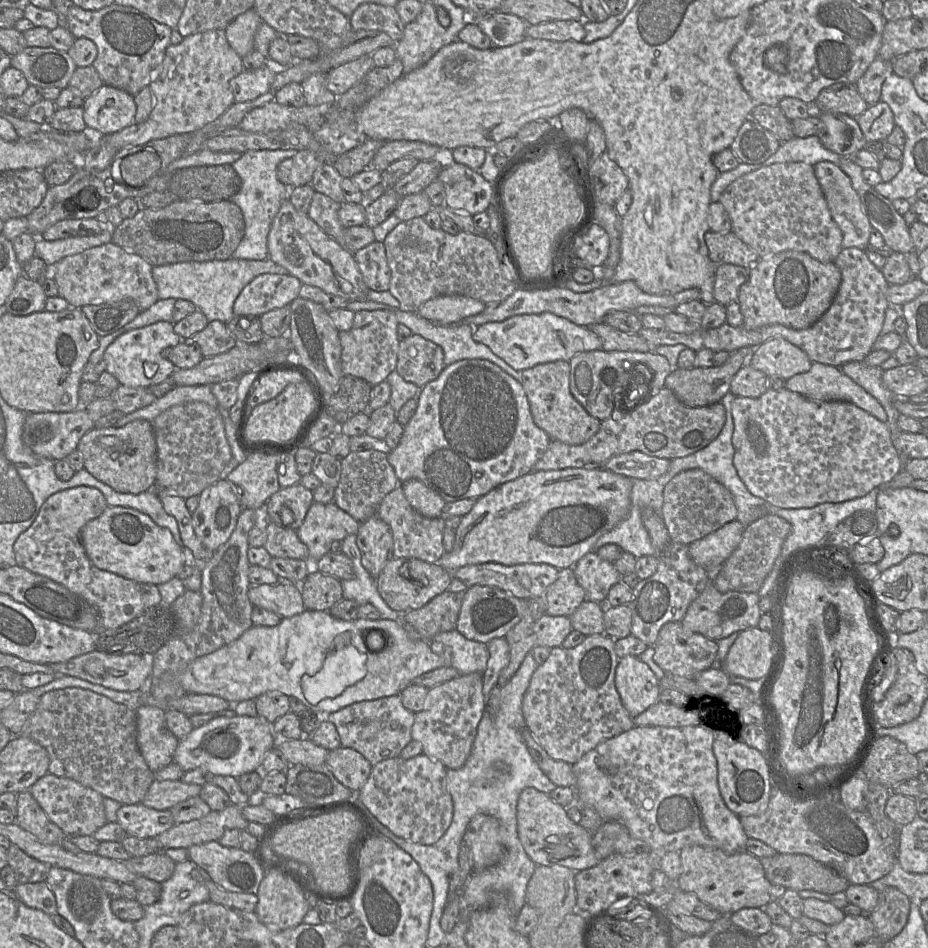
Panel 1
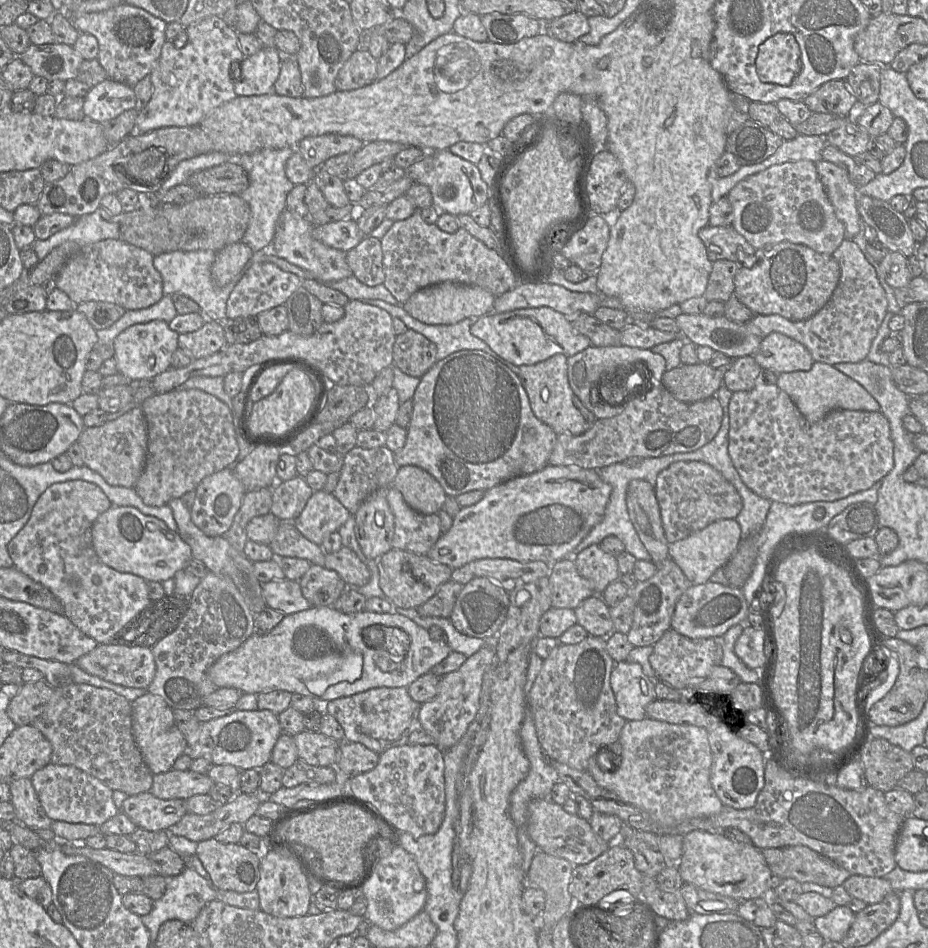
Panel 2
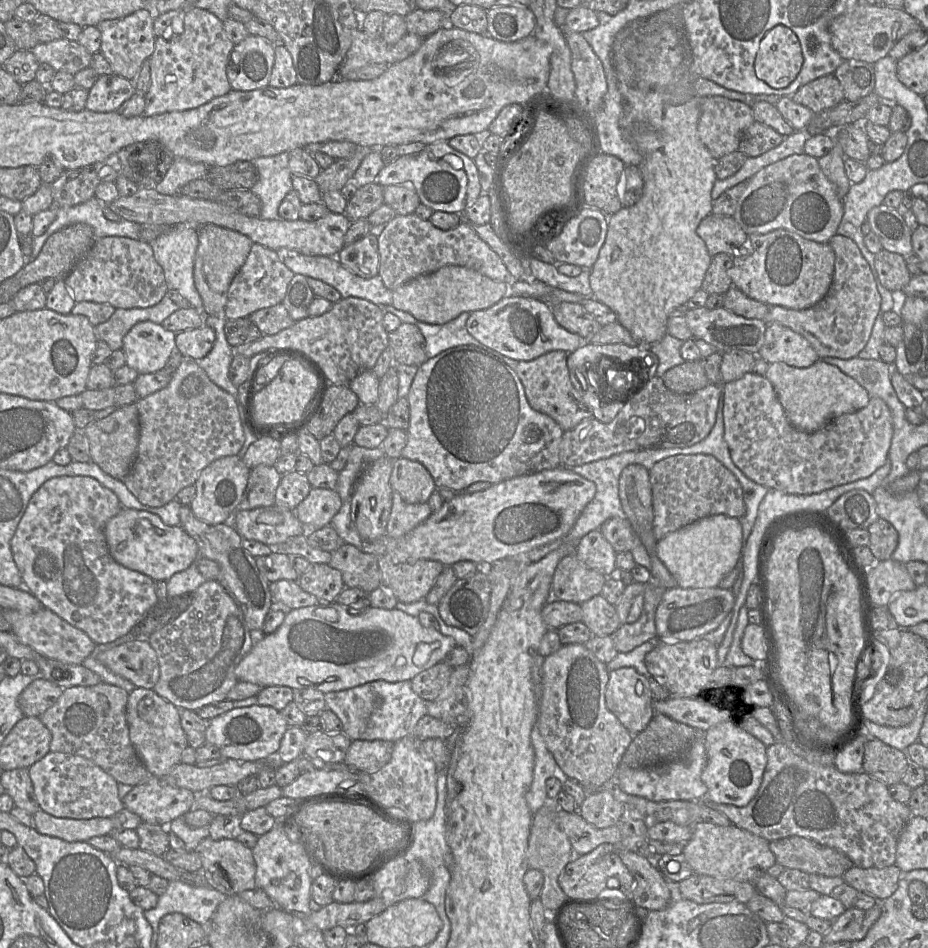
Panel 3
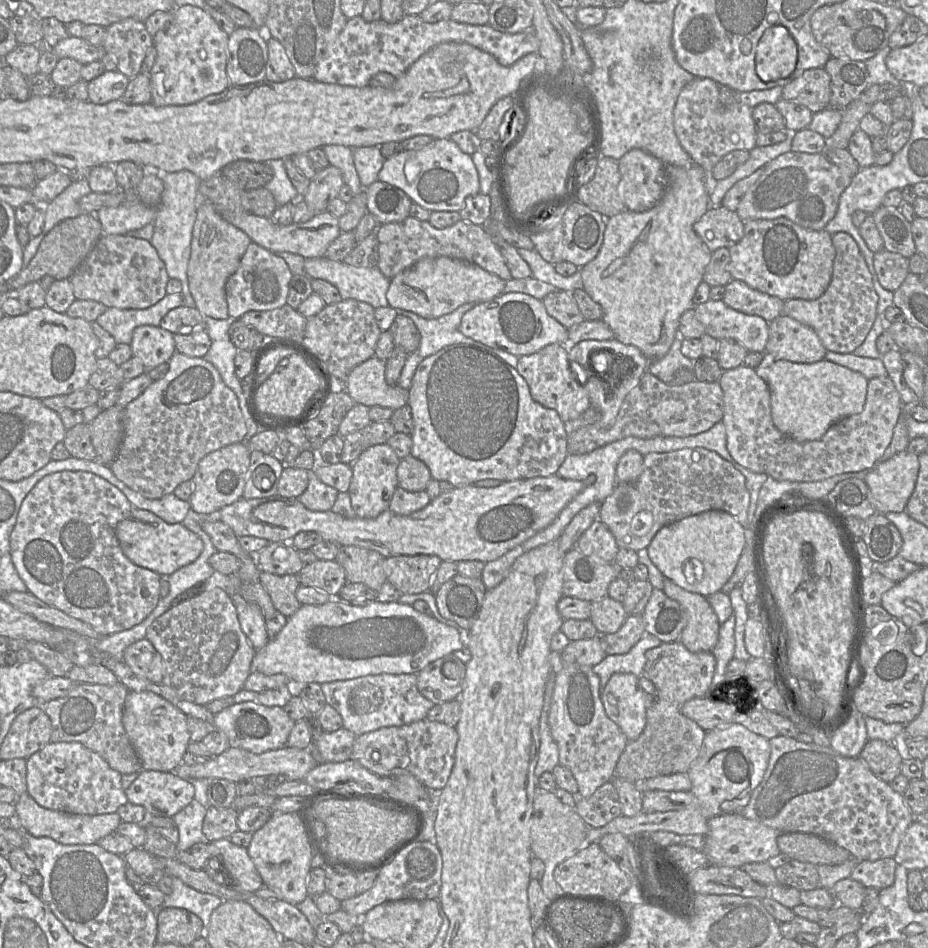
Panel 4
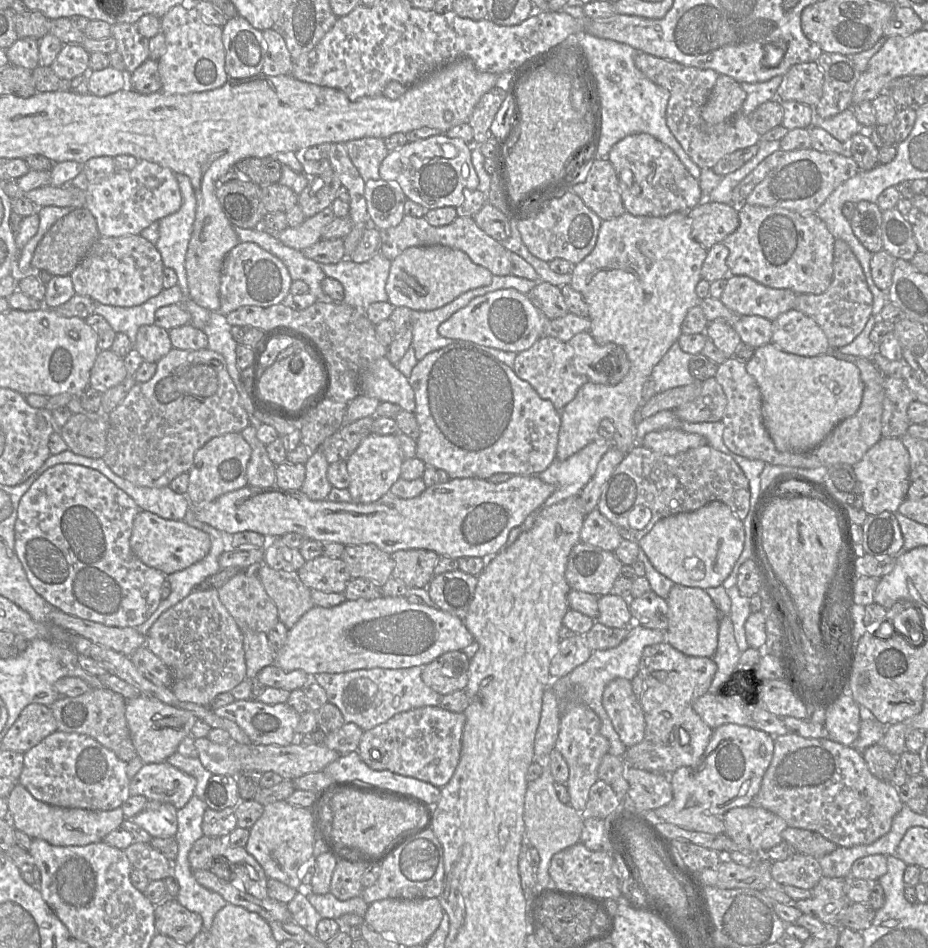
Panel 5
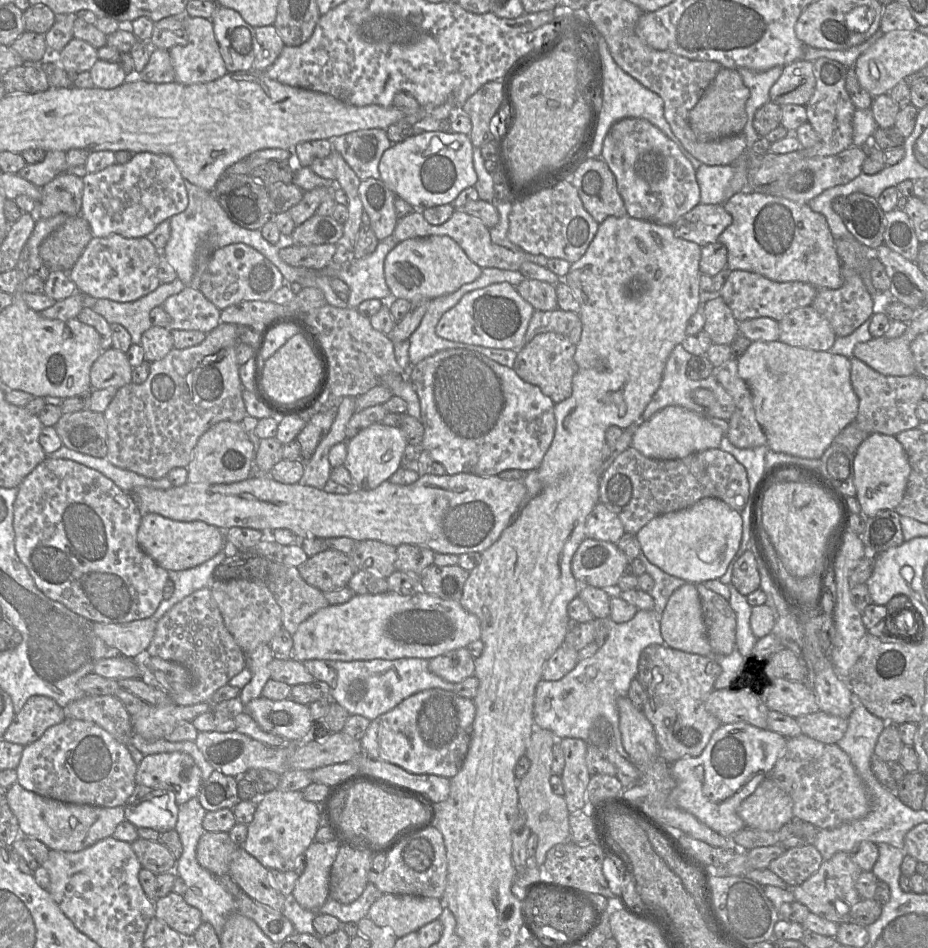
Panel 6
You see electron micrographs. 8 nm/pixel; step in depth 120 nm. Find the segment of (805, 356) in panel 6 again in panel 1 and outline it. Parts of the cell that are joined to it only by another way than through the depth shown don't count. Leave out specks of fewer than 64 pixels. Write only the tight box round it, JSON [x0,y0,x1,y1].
[784,362,887,421]

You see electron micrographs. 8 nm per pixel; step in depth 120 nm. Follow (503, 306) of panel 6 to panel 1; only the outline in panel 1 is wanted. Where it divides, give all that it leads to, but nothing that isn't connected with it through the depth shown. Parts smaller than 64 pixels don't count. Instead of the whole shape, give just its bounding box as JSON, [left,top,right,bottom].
[472,312,602,371]

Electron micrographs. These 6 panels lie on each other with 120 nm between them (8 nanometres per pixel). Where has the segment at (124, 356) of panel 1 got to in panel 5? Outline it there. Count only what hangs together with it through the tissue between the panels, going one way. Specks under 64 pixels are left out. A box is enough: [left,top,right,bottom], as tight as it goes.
[134,324,172,363]

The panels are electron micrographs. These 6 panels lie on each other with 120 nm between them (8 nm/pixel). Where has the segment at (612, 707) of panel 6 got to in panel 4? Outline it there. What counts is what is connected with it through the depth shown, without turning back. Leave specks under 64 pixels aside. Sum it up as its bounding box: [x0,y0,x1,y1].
[593,631,661,692]

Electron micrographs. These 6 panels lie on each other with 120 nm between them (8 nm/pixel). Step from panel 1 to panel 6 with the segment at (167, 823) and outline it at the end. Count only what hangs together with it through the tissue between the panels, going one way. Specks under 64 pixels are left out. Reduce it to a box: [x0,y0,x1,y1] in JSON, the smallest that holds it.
[135,752,202,805]

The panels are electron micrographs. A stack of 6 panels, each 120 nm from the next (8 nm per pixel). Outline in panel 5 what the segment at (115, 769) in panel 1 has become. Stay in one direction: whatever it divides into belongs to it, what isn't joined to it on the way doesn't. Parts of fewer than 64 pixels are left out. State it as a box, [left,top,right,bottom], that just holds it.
[50,688,137,763]

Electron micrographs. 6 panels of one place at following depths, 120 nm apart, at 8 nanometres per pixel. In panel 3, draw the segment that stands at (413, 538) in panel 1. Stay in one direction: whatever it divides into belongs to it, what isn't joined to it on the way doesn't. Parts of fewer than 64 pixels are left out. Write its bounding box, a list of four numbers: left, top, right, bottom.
[387,491,432,538]

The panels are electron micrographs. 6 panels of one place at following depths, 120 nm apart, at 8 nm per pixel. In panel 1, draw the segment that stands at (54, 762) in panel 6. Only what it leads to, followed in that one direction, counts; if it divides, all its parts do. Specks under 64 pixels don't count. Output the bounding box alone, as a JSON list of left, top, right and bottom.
[28,773,107,836]

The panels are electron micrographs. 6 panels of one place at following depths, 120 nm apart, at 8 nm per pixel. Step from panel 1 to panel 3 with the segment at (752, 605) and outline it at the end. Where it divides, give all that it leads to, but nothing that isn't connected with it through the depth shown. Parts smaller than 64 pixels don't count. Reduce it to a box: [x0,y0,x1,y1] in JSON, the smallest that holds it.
[655,586,734,641]

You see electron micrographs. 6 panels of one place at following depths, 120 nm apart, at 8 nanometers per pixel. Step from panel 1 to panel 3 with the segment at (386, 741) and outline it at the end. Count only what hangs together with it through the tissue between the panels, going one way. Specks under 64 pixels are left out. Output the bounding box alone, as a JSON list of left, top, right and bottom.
[324,680,427,742]

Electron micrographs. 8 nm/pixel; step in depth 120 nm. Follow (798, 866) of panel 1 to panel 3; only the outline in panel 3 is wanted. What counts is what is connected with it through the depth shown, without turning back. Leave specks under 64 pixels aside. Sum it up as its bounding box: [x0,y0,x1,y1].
[769,836,854,877]

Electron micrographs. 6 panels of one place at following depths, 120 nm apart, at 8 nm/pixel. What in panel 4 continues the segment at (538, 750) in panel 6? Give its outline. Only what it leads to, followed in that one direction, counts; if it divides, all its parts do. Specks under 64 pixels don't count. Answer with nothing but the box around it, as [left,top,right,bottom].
[530,784,589,905]

